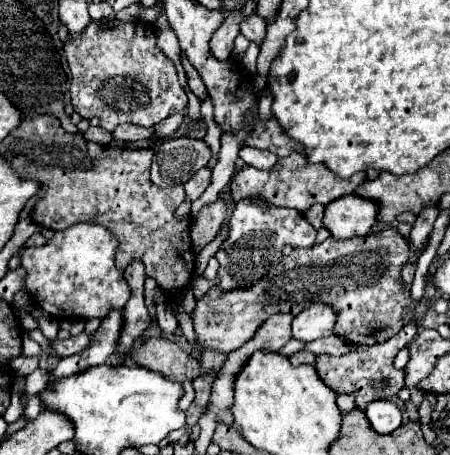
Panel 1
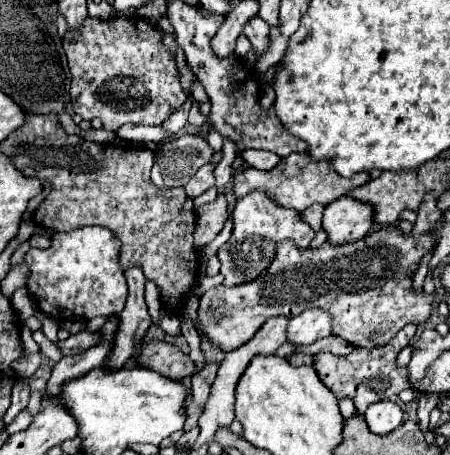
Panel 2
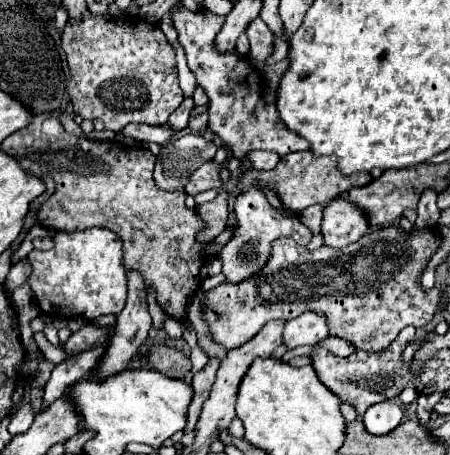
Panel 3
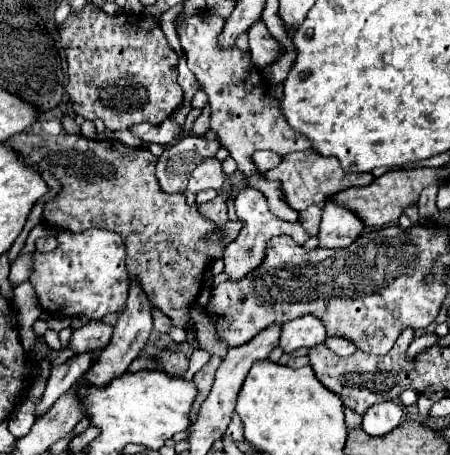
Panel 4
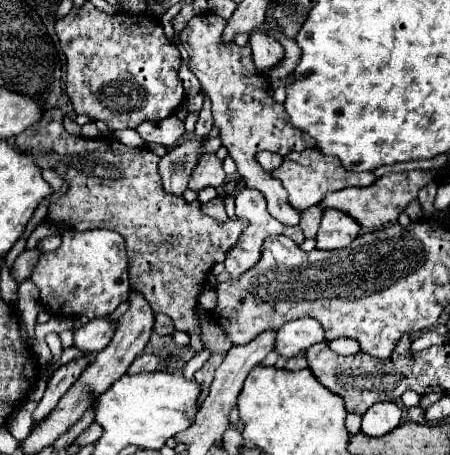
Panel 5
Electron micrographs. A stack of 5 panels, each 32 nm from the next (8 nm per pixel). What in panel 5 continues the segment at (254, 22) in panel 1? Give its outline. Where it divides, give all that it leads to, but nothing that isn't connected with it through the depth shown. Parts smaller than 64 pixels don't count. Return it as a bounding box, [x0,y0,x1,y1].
[249,27,284,70]

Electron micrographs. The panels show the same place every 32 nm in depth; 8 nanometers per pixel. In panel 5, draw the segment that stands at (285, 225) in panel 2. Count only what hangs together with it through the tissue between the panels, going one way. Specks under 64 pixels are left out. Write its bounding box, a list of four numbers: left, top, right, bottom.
[224,188,306,278]

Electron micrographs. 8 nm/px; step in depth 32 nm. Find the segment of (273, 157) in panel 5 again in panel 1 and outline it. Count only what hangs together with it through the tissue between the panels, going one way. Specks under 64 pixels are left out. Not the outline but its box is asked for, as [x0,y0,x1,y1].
[240,146,276,170]

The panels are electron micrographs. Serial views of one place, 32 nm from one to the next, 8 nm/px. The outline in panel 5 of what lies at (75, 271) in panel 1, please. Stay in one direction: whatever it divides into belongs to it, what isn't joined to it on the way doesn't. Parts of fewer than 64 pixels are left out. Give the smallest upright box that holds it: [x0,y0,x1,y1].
[30,230,128,316]

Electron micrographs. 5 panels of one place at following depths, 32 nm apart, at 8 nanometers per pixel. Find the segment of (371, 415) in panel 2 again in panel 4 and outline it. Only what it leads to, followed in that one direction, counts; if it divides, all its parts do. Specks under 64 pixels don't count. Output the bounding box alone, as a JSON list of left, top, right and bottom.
[362,402,402,436]

